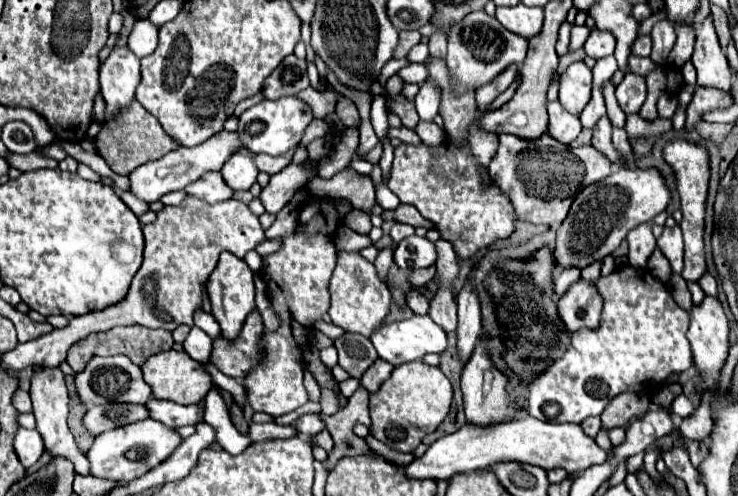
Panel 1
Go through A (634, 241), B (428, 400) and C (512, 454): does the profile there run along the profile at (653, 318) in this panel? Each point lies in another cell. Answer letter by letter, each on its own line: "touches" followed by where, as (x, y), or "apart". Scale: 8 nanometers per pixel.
A: touches (636, 267)
B: apart
C: touches (565, 422)

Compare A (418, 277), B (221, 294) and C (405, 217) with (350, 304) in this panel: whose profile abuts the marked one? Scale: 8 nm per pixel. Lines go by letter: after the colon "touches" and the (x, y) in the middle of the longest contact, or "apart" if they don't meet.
A: apart
B: apart
C: apart

